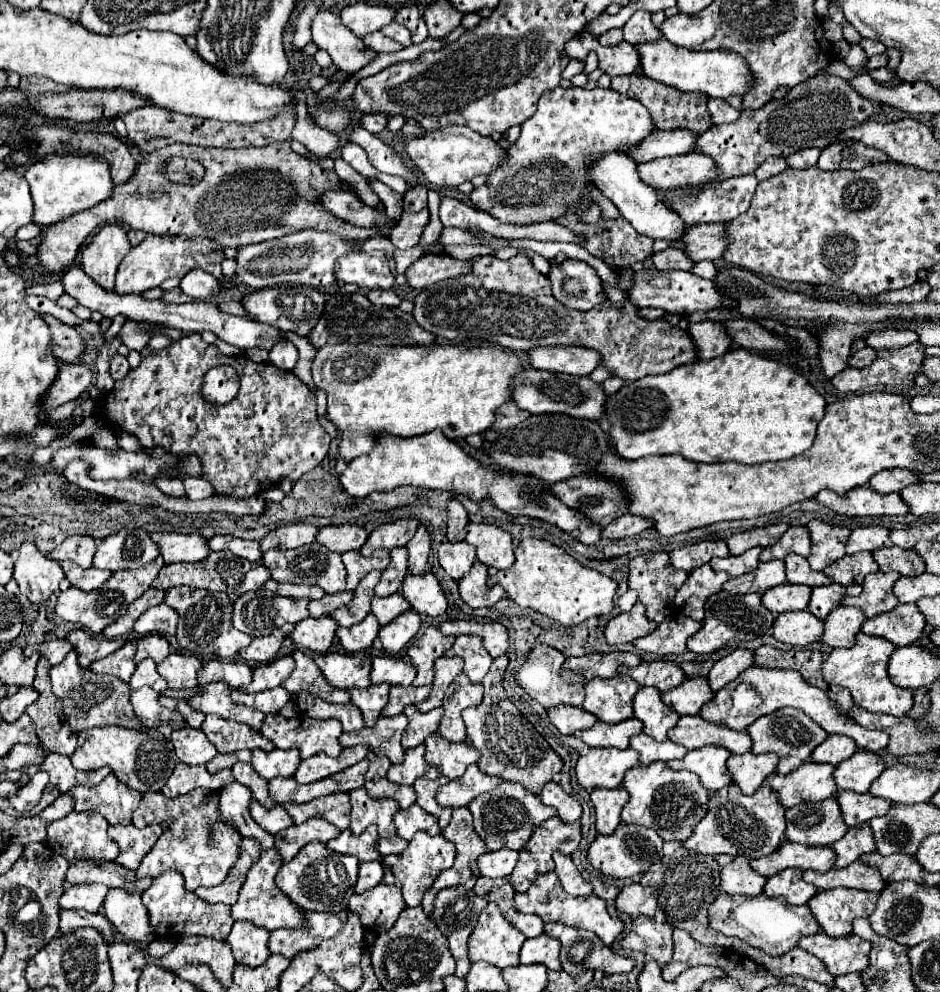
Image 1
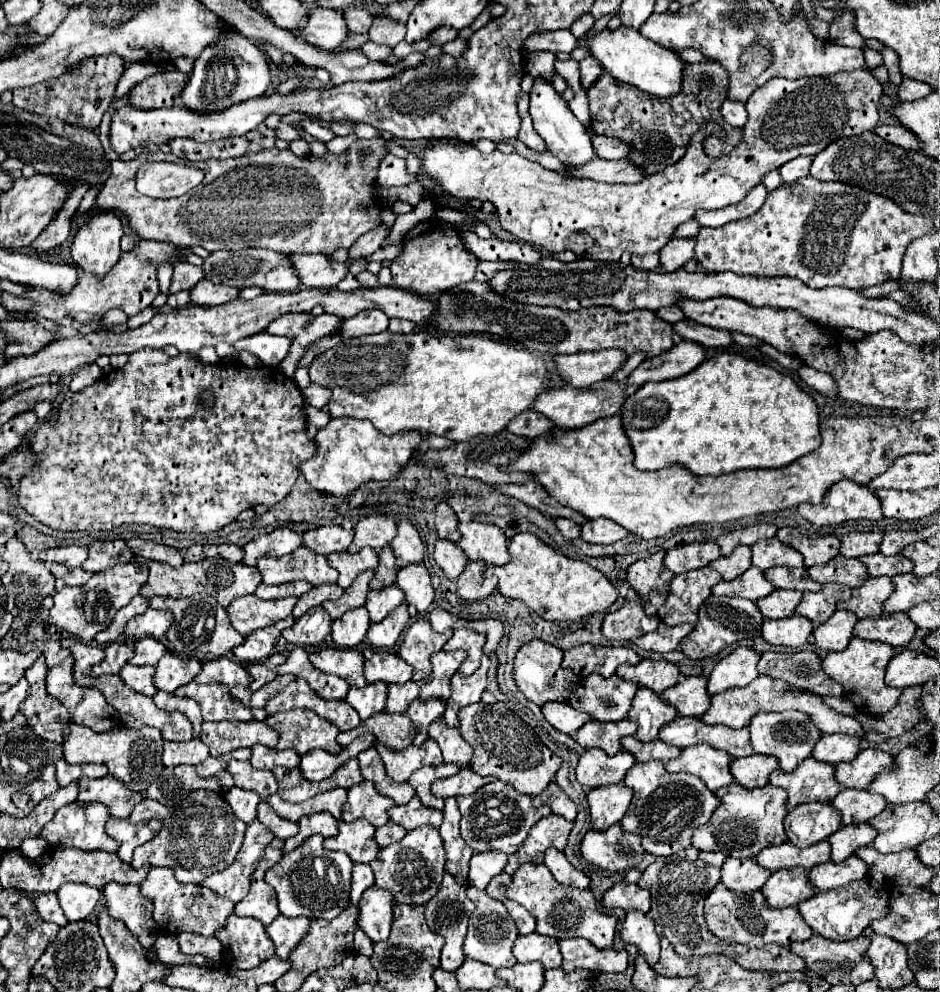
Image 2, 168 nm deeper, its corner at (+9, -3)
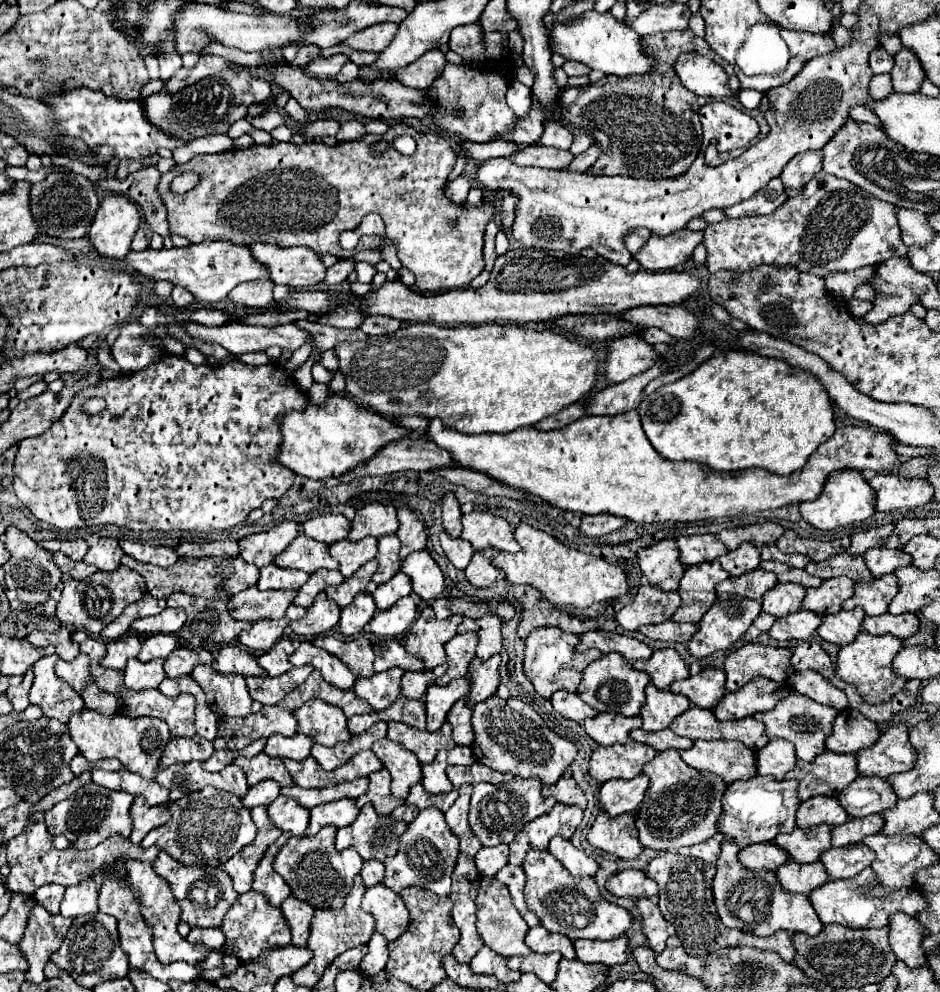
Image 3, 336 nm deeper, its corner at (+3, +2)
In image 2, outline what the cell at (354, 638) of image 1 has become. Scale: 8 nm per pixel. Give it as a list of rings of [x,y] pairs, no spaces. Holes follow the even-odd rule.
[[[364,607],[344,613],[342,619],[336,619],[332,625],[332,639],[338,647],[356,647],[364,641],[370,627],[368,611]]]

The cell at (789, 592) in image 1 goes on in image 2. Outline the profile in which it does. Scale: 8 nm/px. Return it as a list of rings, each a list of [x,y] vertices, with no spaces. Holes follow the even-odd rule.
[[[776,589],[768,597],[760,599],[756,605],[764,613],[764,617],[784,619],[784,617],[790,617],[794,613],[800,599],[802,599],[800,591],[780,591],[780,589]]]

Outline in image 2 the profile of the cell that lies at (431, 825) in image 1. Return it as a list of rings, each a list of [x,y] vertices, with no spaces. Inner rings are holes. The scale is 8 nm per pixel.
[[[412,797],[412,801],[406,805],[394,805],[388,811],[388,815],[390,815],[390,821],[406,827],[408,831],[412,831],[420,825],[434,825],[434,827],[442,825],[442,811],[424,807],[418,801],[418,797]]]

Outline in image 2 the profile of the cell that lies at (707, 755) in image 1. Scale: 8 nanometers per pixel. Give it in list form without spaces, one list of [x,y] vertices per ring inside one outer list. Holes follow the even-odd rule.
[[[692,745],[682,749],[682,755],[678,759],[672,759],[666,765],[666,771],[698,775],[710,791],[716,791],[734,783],[734,777],[730,773],[732,761],[734,757],[730,757],[726,751],[714,749],[710,745]]]

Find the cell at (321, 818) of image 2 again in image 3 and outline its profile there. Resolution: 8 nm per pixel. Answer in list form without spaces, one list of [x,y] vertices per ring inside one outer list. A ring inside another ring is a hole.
[[[338,800],[338,802],[328,802],[324,806],[314,806],[310,810],[310,824],[304,836],[312,836],[324,826],[336,826],[336,828],[350,826],[356,820],[356,816],[358,808],[354,800]]]

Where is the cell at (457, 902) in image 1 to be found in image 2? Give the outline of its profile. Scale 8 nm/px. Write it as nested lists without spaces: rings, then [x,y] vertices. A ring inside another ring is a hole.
[[[444,873],[440,891],[426,903],[426,921],[432,931],[440,933],[446,939],[446,945],[442,949],[442,969],[446,969],[446,971],[456,971],[466,959],[464,951],[462,951],[462,943],[466,937],[466,925],[468,925],[468,917],[470,917],[472,909],[474,907],[470,905],[468,897],[466,897],[466,887],[458,885],[450,873]]]

